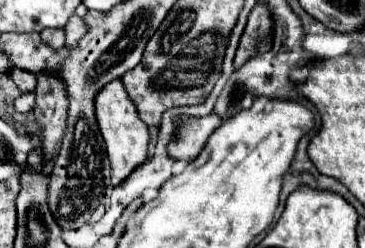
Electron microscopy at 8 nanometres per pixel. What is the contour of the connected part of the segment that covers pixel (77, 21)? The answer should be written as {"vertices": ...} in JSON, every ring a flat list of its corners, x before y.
{"vertices":[[70,16,70,22,66,24,66,48,68,50,74,50,80,42,80,38,88,32,88,26,84,22,84,18,80,16]]}

